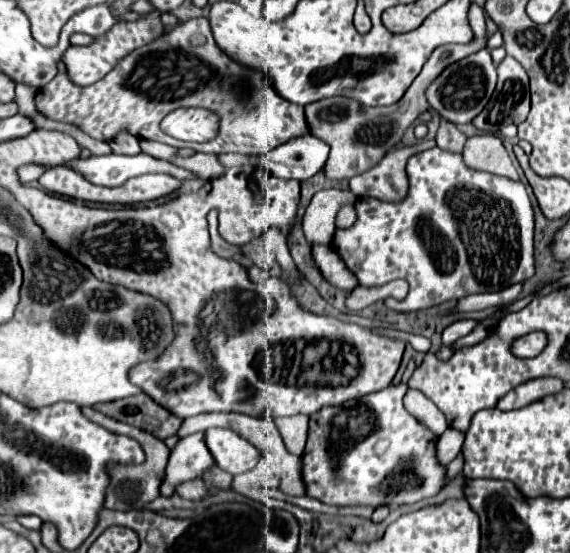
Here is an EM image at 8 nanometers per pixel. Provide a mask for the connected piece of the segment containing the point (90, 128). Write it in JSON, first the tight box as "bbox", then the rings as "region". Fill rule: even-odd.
{"bbox":[37,17,309,157],"region":[[[205,17],[201,19],[189,19],[185,23],[175,25],[171,31],[167,31],[161,39],[155,39],[153,43],[147,43],[133,53],[129,53],[121,63],[107,73],[101,81],[79,87],[73,81],[69,81],[67,73],[57,73],[51,83],[39,89],[37,93],[37,109],[43,111],[47,119],[73,123],[81,127],[87,135],[91,135],[97,141],[111,141],[119,131],[129,129],[139,139],[153,139],[163,141],[171,147],[191,147],[199,153],[241,153],[241,155],[257,155],[265,157],[271,149],[287,143],[289,139],[301,137],[309,133],[309,127],[305,125],[305,111],[301,105],[293,105],[279,97],[275,89],[269,85],[267,77],[261,77],[261,71],[247,69],[235,61],[231,61],[215,43],[209,21]],[[179,107],[203,107],[219,115],[219,135],[211,143],[185,143],[177,141],[169,135],[165,135],[159,129],[161,119]]]}

